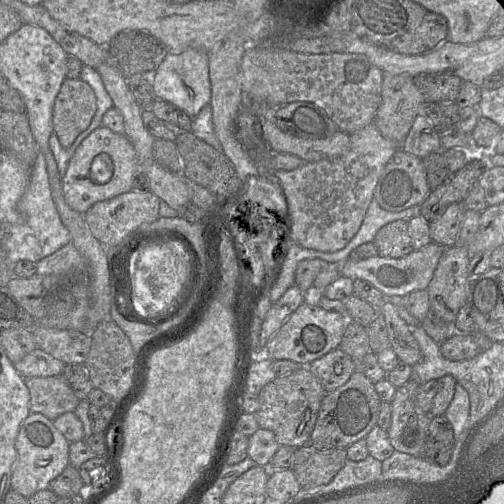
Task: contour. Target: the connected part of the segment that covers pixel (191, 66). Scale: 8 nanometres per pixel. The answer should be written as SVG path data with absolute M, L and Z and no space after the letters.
M191 48L176 55L167 53L150 78L156 99L173 104L191 118L197 116L203 107L210 106L209 53L206 51Z

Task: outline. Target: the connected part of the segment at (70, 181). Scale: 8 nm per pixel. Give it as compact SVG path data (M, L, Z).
M100 126L81 142L69 161L62 178L65 201L71 209L84 214L93 204L132 190L137 173L137 154L130 140Z

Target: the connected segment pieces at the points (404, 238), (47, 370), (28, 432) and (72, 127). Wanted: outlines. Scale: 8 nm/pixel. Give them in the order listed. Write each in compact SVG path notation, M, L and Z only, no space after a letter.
M397 220L380 228L373 240L378 255L385 258L402 258L413 250L407 222Z
M40 349L33 350L13 365L23 377L59 376L66 366L64 362Z
M30 413L22 422L16 439L17 458L12 470L10 489L27 499L47 489L50 482L69 465L70 442L52 420L40 413Z
M66 78L56 96L53 111L53 133L63 148L70 147L80 133L88 128L96 112L96 96L92 87L81 79Z

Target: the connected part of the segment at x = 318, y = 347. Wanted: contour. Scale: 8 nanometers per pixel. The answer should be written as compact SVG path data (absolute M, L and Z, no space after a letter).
M301 304L266 345L267 357L272 360L290 360L300 366L324 356L339 347L348 325L348 314L329 312L315 304Z

